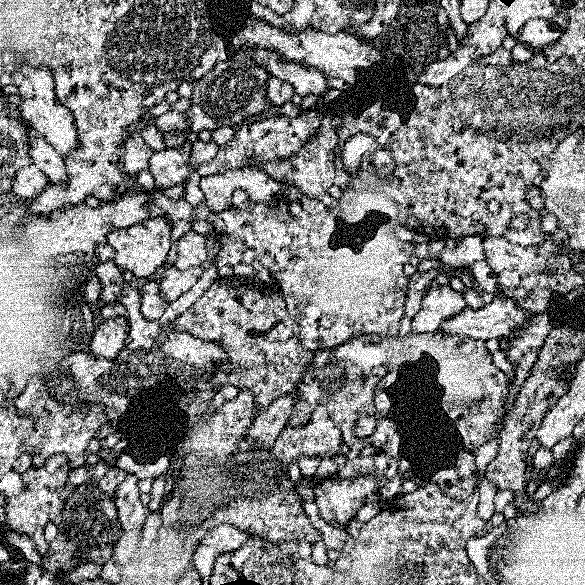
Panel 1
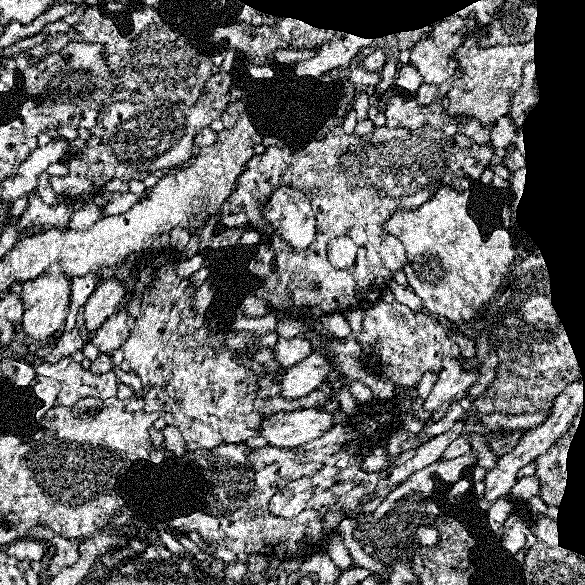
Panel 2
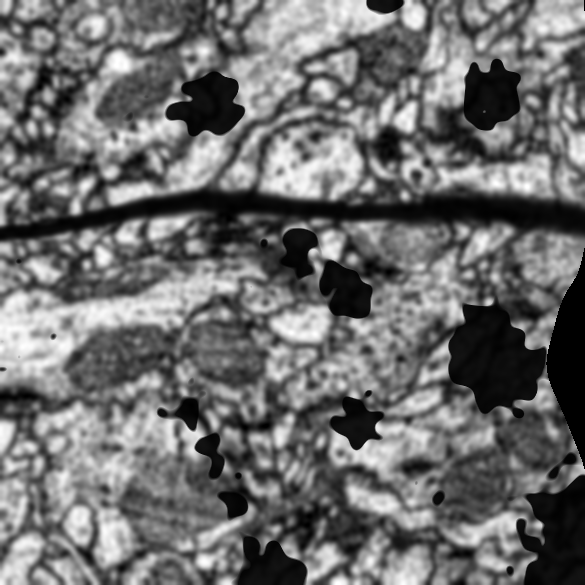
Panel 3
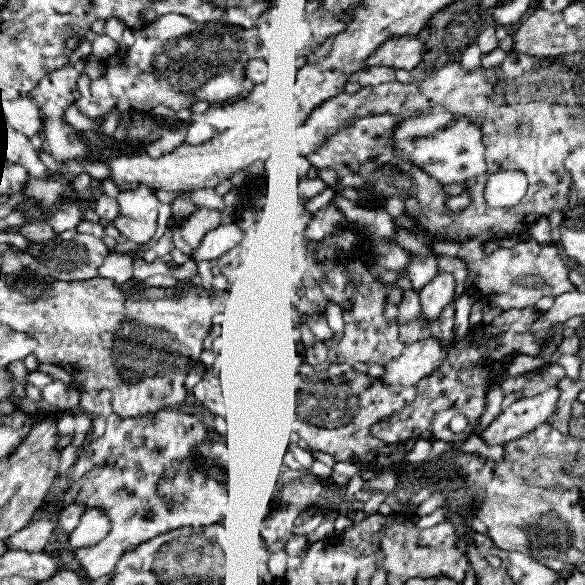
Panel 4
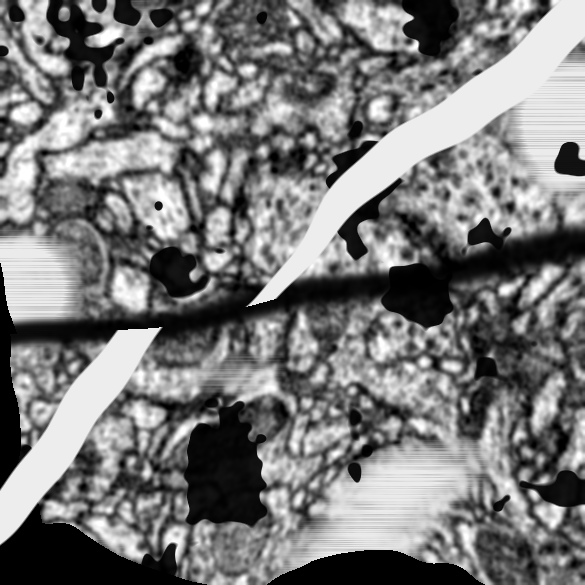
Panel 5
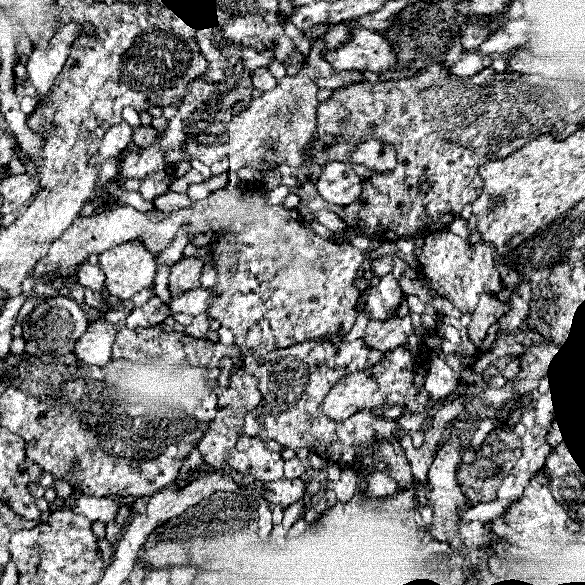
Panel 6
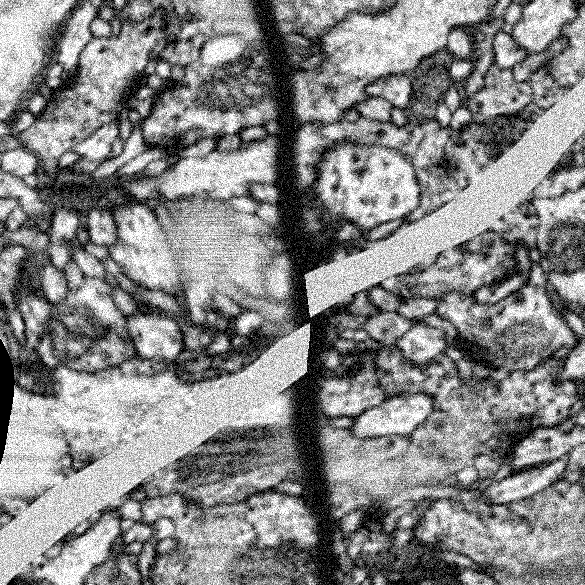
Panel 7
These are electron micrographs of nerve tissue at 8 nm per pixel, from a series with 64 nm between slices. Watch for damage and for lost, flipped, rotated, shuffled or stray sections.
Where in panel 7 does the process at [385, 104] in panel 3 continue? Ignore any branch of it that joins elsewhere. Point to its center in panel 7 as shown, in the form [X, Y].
[444, 116]

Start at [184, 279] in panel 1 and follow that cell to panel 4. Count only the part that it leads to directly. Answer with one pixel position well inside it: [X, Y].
[224, 239]

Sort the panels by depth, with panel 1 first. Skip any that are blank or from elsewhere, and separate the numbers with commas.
1, 5, 6, 2, 4, 7, 3

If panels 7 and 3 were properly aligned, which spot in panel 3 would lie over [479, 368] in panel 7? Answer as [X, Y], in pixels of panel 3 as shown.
[377, 273]

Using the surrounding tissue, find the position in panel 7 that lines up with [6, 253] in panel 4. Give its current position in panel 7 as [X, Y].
[16, 335]

